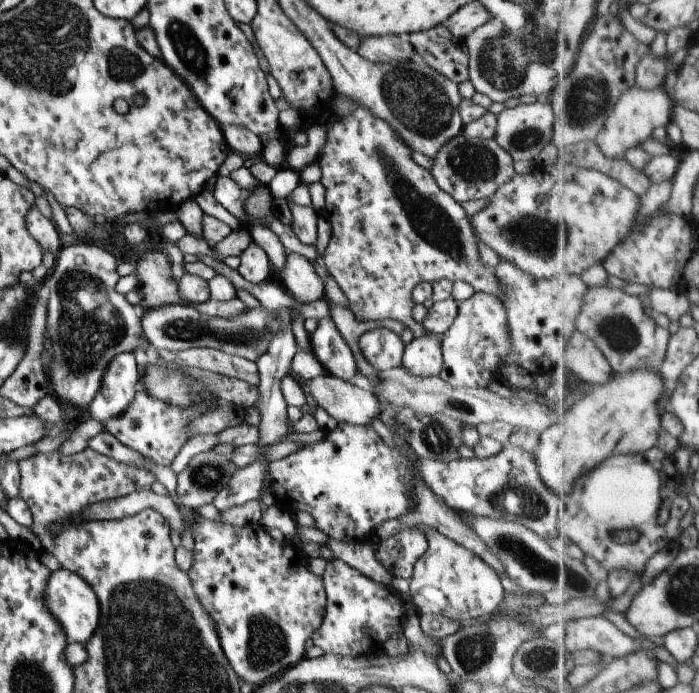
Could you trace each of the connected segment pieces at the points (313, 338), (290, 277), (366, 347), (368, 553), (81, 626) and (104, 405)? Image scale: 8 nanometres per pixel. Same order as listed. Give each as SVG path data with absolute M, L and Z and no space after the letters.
M320 319L318 328L309 338L313 352L323 364L325 372L346 382L360 373L350 346L342 338L332 319Z
M289 253L286 266L280 272L281 286L296 300L304 304L322 299L325 296L324 282L316 274L311 260L300 253Z
M378 327L358 336L358 348L378 372L386 372L402 364L405 344L392 330Z
M334 538L326 540L326 546L332 550L334 558L343 560L346 564L372 578L374 582L382 582L391 586L393 575L376 560L375 541L366 543L338 542Z
M68 569L52 571L48 586L44 590L44 604L50 610L50 614L60 622L68 643L87 643L101 619L101 605L90 584Z
M130 352L120 353L112 358L102 376L100 390L87 408L91 418L104 423L114 416L122 416L128 404L132 404L140 385L139 371L135 356Z

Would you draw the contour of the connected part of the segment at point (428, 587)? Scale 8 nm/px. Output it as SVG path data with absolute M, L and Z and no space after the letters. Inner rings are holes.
M427 528L428 550L416 560L410 578L410 597L418 613L440 614L456 622L465 623L495 612L504 598L498 573L476 556L434 528Z

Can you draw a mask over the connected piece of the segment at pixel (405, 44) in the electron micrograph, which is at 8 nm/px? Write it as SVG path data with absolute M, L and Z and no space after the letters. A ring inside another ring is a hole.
M394 35L363 36L357 52L366 60L375 63L406 62L412 58L412 54L416 54L410 41Z

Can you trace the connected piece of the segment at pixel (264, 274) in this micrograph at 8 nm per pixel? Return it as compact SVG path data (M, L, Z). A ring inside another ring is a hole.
M250 242L242 252L238 272L244 280L252 284L262 284L270 276L270 258L267 252L258 246L256 242Z

